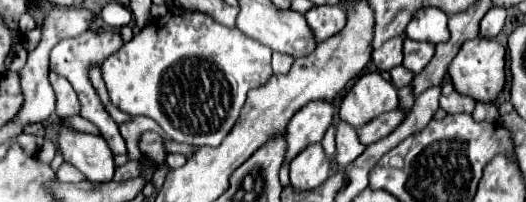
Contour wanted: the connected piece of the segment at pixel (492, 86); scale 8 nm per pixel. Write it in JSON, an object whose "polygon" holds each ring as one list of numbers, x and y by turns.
{"polygon":[[471,39,463,43,455,59,449,63,449,75,455,85,455,91,471,95,477,101,493,101,505,85,505,49,493,39]]}

